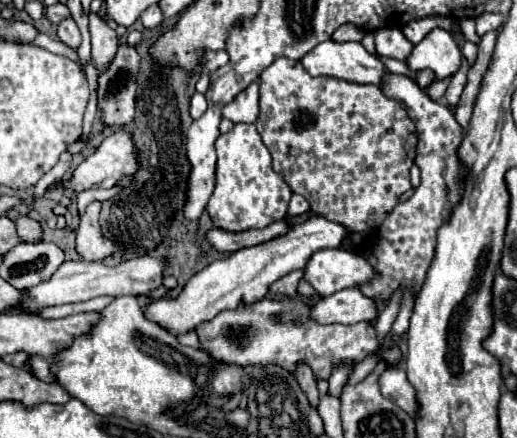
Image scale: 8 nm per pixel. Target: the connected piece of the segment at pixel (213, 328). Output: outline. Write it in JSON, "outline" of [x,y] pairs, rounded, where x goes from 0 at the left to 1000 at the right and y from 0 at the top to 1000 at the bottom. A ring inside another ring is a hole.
{"outline":[[[505,683],[482,701],[466,696],[462,705],[455,710],[431,710],[427,719],[420,719],[412,733],[404,737],[393,737],[381,747],[381,760],[385,760],[385,774],[389,774],[389,788],[393,797],[424,820],[424,824],[435,824],[435,829],[455,829],[455,833],[516,833],[516,829],[536,829],[559,847],[571,847],[571,829],[574,824],[594,824],[598,838],[605,842],[605,856],[617,861],[617,865],[636,865],[636,852],[648,833],[660,833],[660,829],[694,829],[706,820],[706,811],[714,801],[729,801],[733,788],[729,788],[729,769],[725,769],[725,751],[718,737],[687,737],[687,742],[656,742],[656,737],[644,737],[644,742],[617,742],[617,737],[605,737],[598,728],[598,696],[586,692],[586,687],[574,687],[574,683],[551,683],[551,687],[536,687],[536,683]],[[544,715],[544,733],[528,733],[524,724]],[[571,724],[582,724],[586,737],[582,742],[571,742],[567,728]]]}

